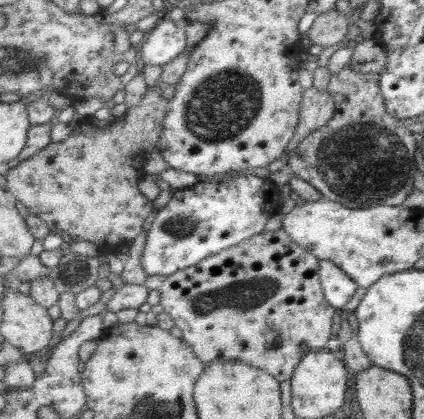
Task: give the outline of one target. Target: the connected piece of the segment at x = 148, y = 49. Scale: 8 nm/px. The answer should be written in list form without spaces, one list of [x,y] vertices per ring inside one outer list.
[[[158,22],[141,45],[144,62],[163,67],[179,58],[188,48],[189,42],[190,36],[184,23]]]

